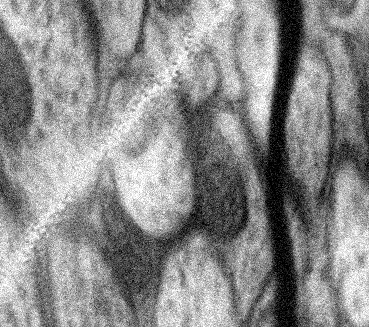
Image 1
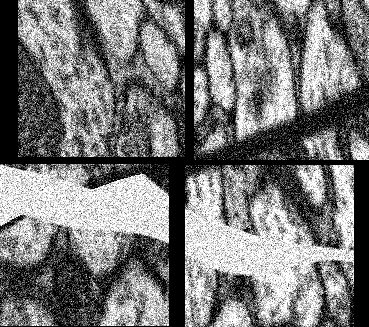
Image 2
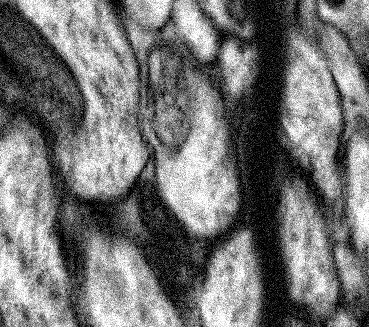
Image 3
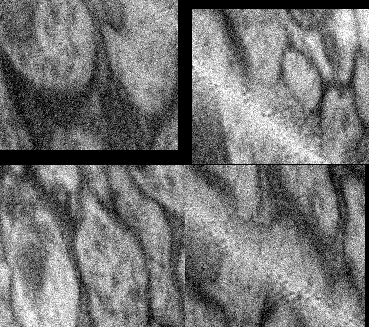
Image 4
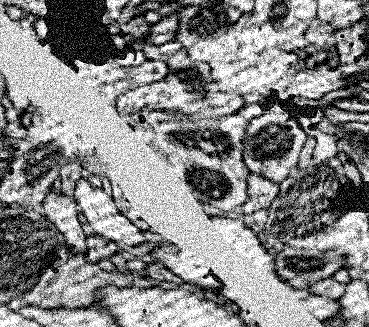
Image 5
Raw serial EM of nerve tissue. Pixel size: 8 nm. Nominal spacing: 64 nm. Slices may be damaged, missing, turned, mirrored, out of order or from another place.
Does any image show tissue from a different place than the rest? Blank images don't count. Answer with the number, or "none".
5

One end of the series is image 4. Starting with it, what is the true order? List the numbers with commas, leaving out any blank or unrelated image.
4, 2, 3, 1

